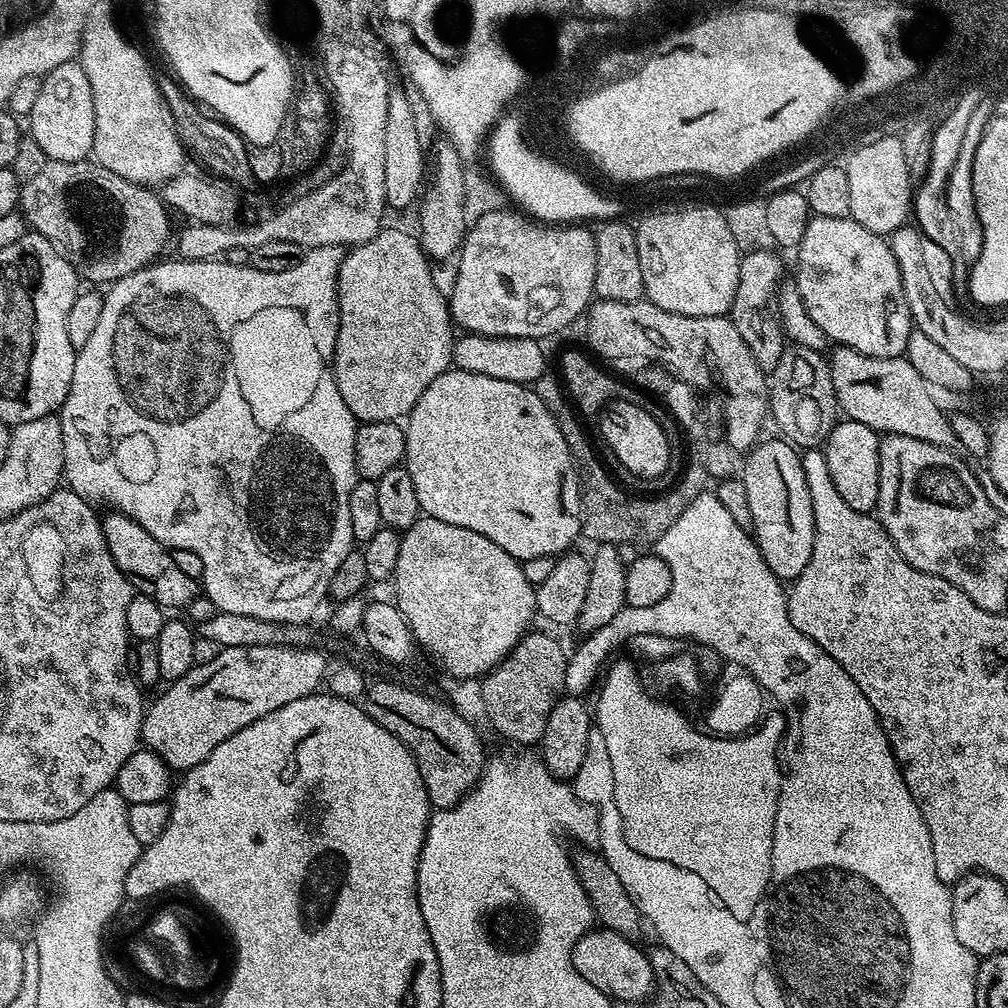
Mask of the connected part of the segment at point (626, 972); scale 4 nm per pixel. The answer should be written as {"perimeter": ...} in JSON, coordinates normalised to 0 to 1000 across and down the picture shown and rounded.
{"perimeter":[[[591,919],[577,931],[573,931],[567,942],[567,957],[579,965],[585,978],[589,978],[608,993],[642,993],[649,983],[651,971],[647,965],[647,955],[643,952],[643,944],[633,938],[635,937],[607,922]]]}

